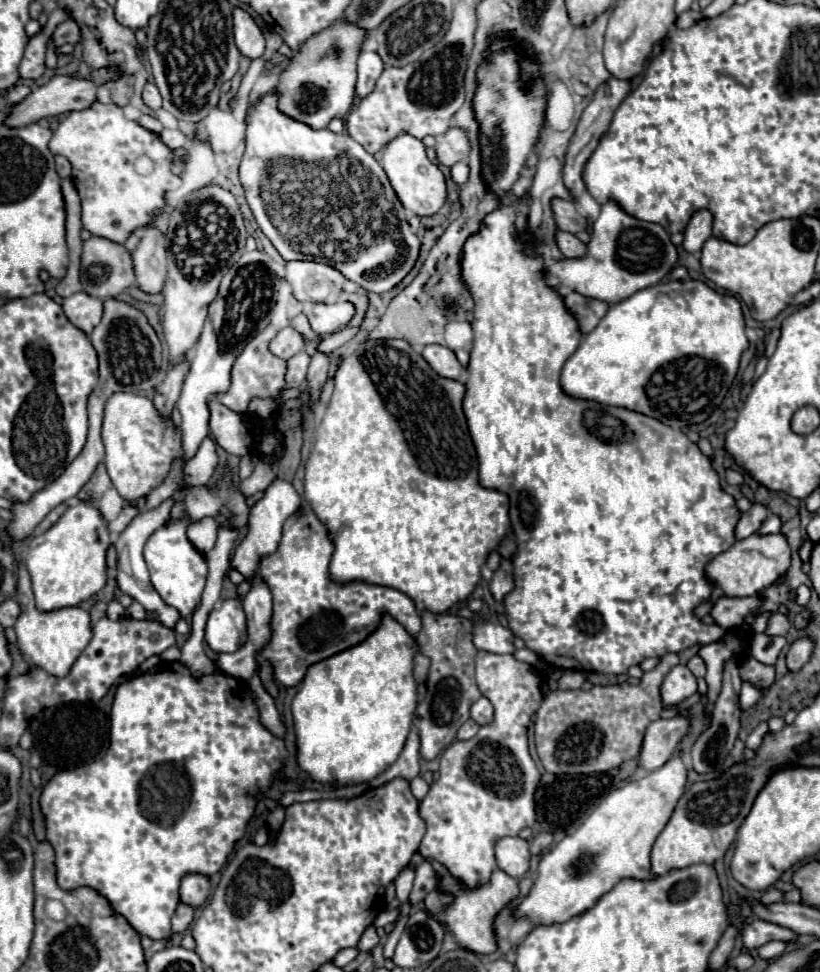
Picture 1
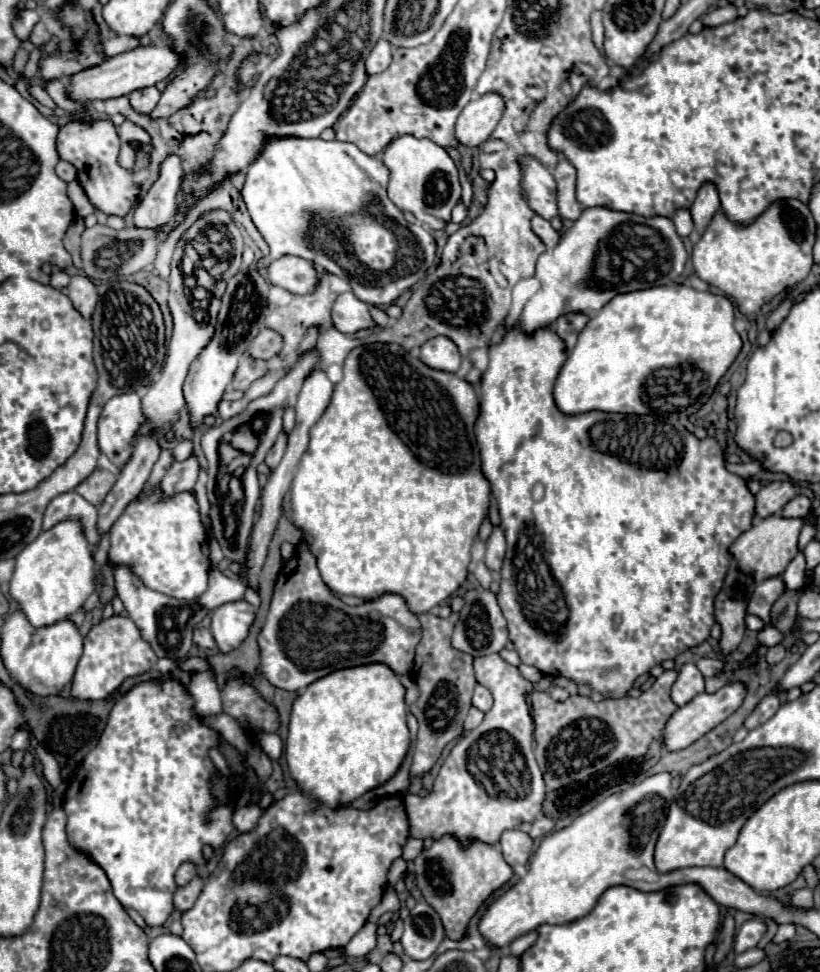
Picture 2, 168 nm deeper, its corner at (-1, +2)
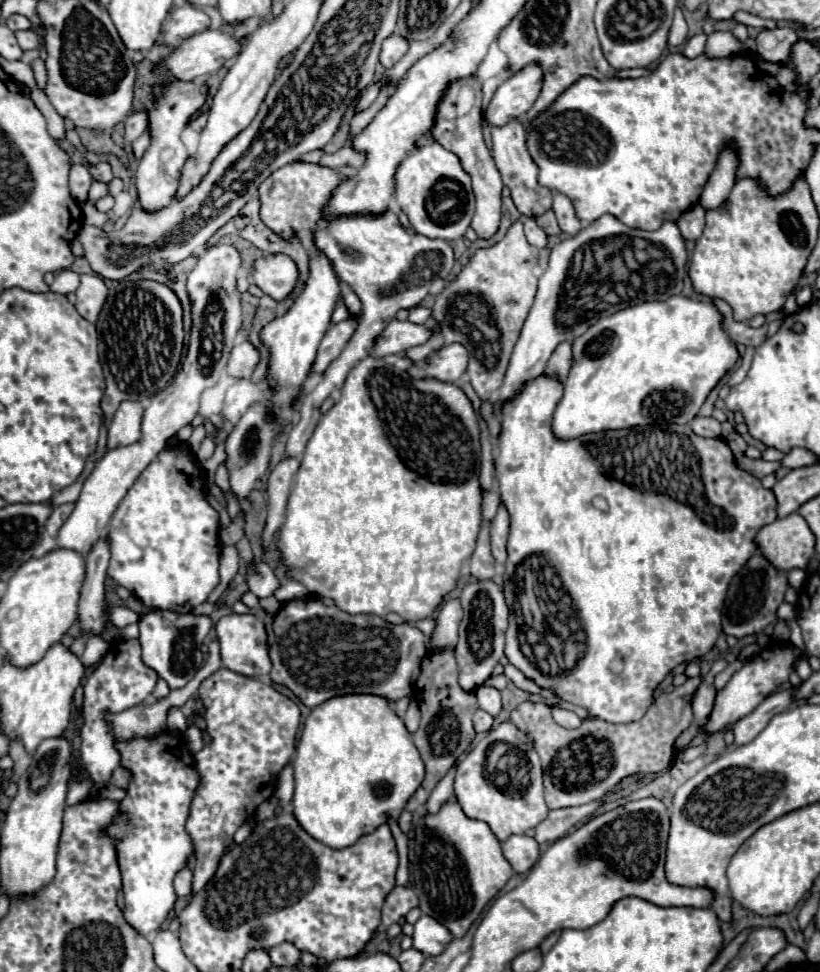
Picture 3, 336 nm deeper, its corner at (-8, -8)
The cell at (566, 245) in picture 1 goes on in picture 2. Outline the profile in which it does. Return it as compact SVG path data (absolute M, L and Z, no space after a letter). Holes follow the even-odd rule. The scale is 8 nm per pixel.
M534 216L532 218L532 230L536 232L536 236L548 246L548 248L554 248L556 244L560 244L560 234L552 228L552 224L540 216Z

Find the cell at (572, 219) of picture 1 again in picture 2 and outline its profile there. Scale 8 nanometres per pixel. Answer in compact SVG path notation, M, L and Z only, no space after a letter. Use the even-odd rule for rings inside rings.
M524 158L522 164L524 164L522 188L530 202L530 208L538 216L552 220L554 216L558 216L558 202L556 202L556 182L550 170L534 162L532 158Z

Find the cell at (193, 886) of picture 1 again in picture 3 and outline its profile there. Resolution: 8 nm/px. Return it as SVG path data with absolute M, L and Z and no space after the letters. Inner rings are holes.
M183 868L175 876L175 892L177 892L177 896L189 896L191 894L191 880L193 880L193 872L189 868Z

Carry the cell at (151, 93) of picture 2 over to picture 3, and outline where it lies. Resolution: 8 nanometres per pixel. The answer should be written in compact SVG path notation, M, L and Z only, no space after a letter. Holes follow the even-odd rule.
M133 112L125 120L125 132L123 138L127 144L135 142L145 132L145 112Z

